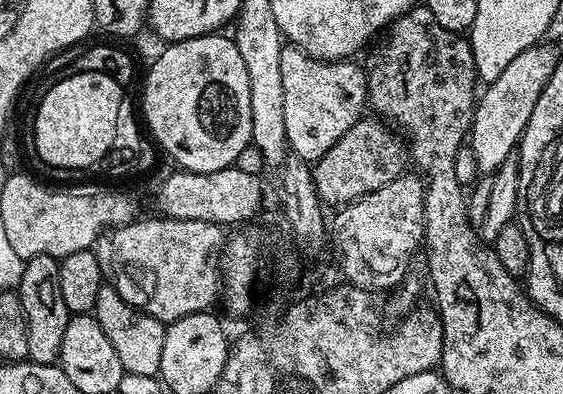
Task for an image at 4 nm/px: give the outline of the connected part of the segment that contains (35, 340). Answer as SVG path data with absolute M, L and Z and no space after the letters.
M35 256L24 261L18 291L26 314L28 360L33 364L56 364L60 359L62 337L66 334L70 313L62 300L59 266L60 260L54 256Z

